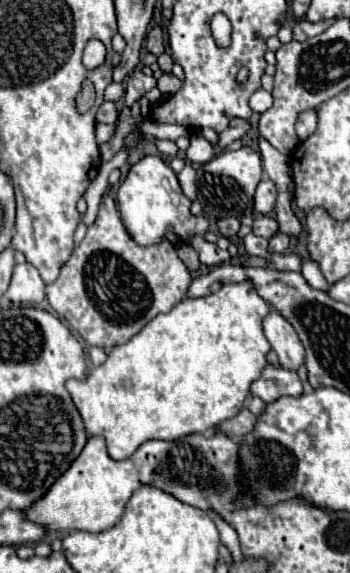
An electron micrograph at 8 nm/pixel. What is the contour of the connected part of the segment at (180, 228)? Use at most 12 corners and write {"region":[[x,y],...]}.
{"region":[[158,156],[130,168],[116,200],[140,246],[210,228]]}

